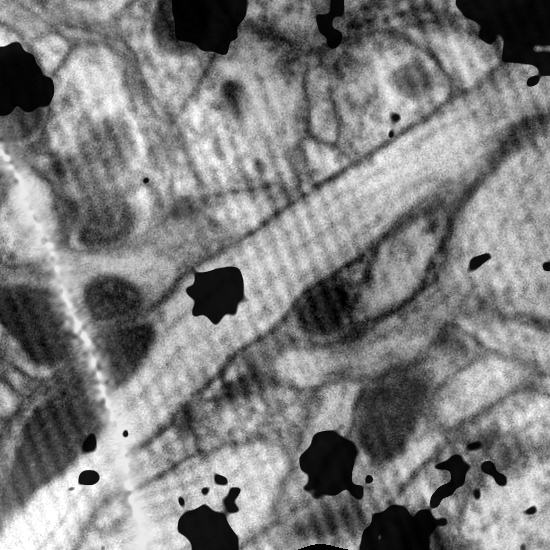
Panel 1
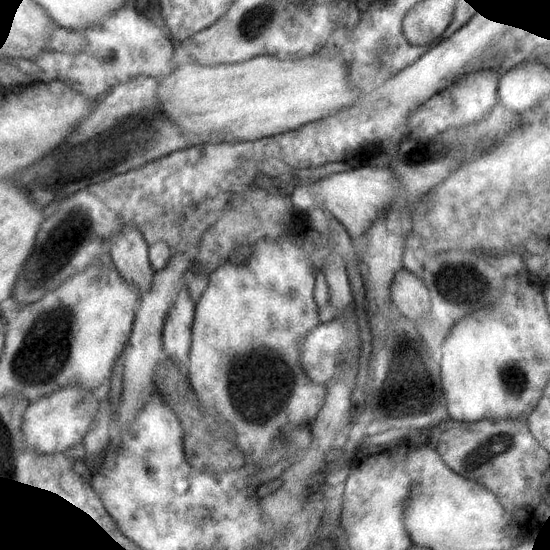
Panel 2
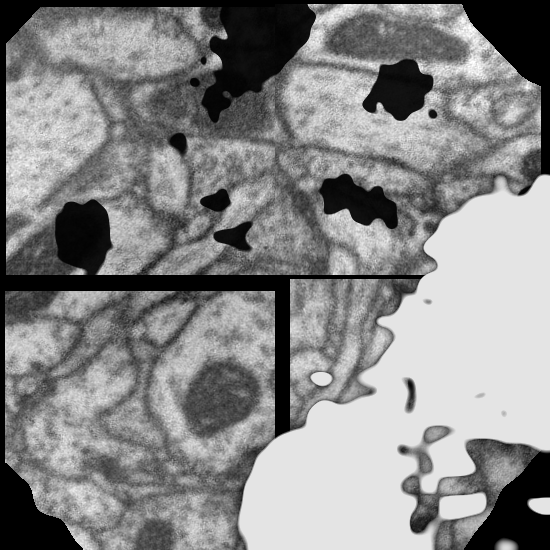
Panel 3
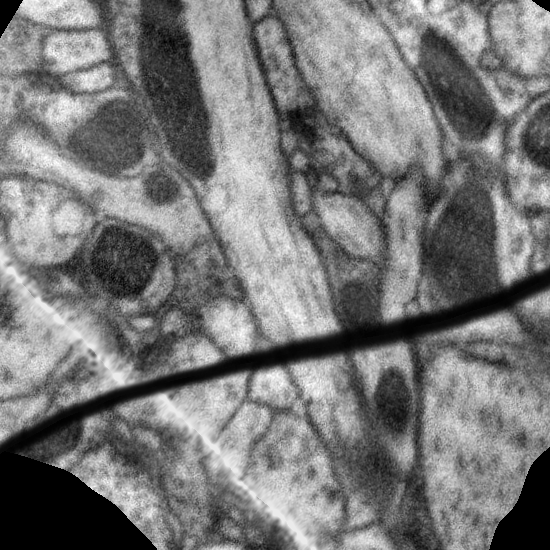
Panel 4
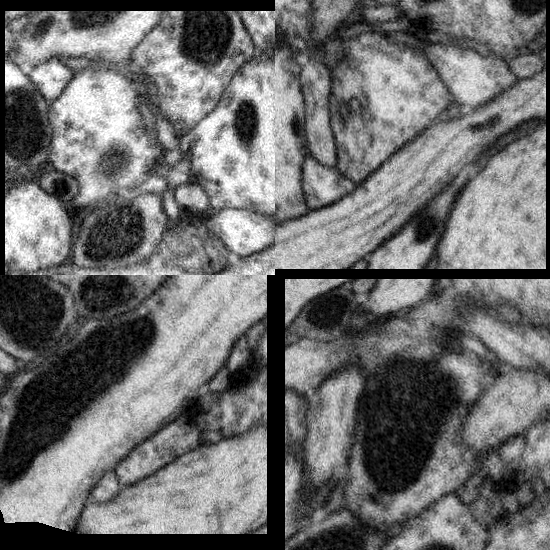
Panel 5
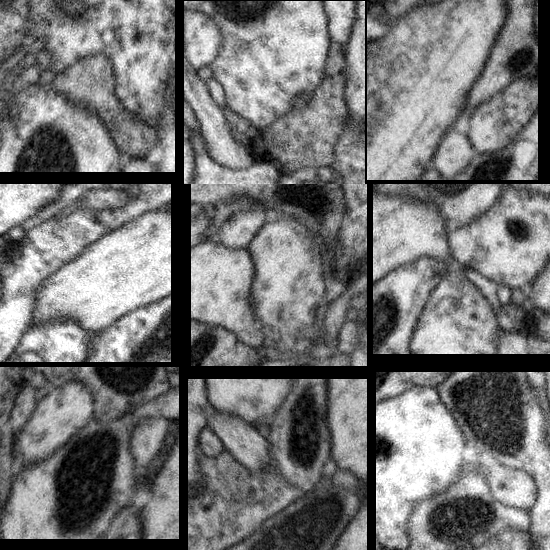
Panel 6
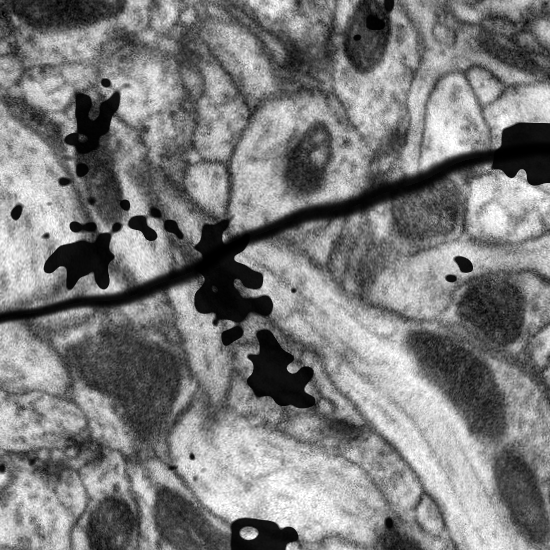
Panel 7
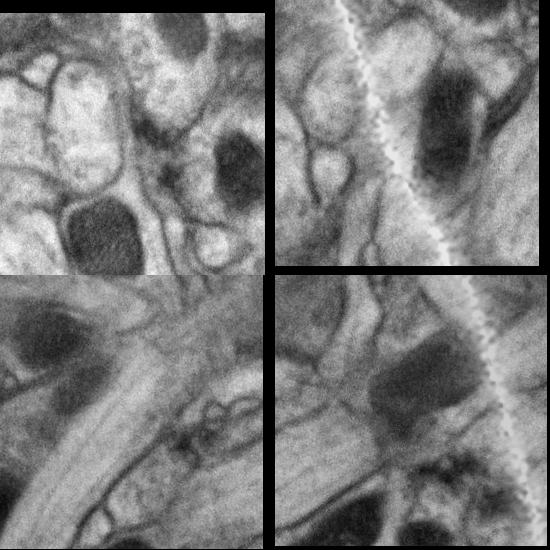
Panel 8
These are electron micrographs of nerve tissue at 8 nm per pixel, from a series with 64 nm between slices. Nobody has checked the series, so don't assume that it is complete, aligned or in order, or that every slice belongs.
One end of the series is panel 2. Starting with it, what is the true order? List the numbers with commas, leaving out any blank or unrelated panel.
2, 6, 3, 8, 7, 4, 5, 1

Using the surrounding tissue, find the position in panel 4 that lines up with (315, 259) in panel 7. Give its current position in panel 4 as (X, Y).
(244, 283)

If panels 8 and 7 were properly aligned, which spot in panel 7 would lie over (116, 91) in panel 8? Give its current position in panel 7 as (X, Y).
(421, 102)

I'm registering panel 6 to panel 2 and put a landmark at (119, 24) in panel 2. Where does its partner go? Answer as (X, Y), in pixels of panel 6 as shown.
(518, 267)

